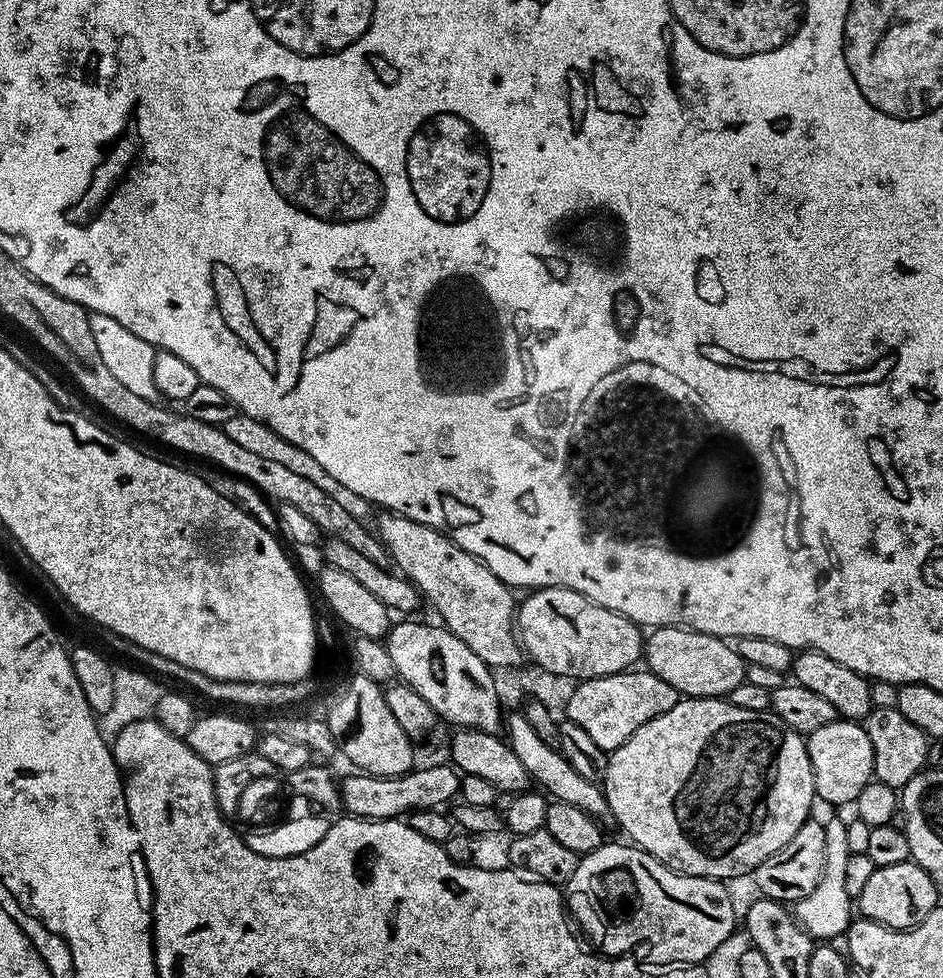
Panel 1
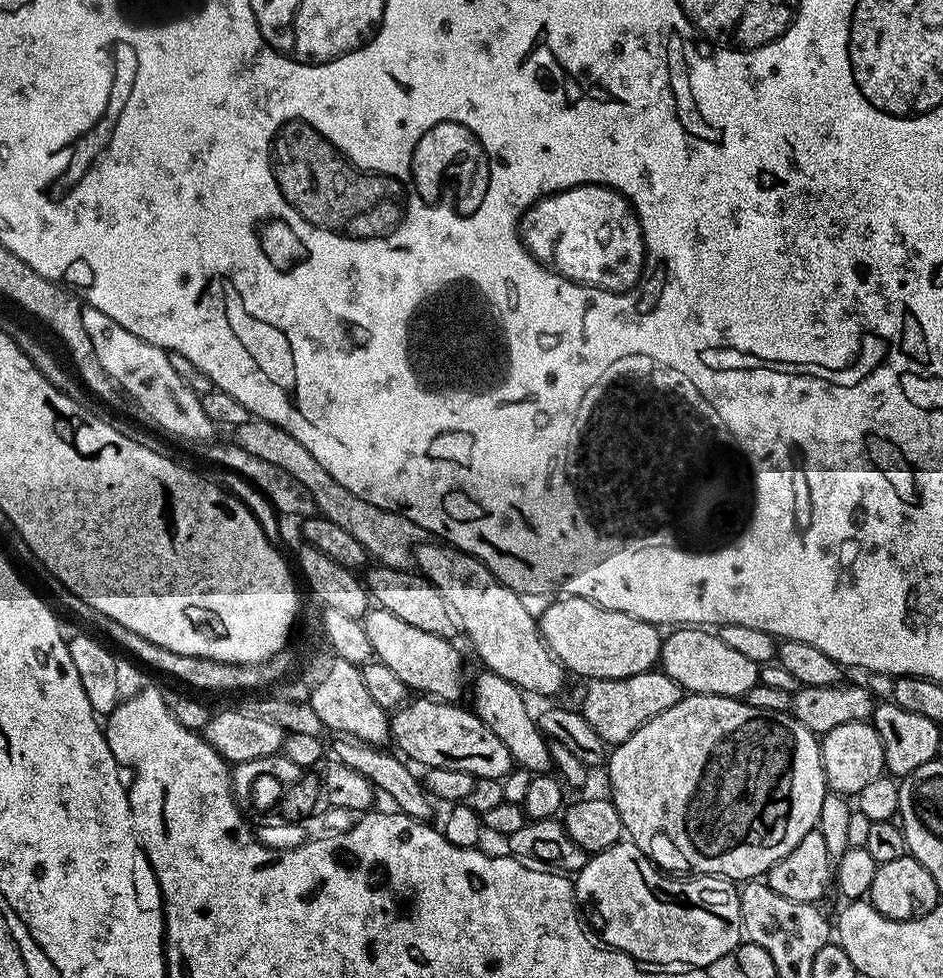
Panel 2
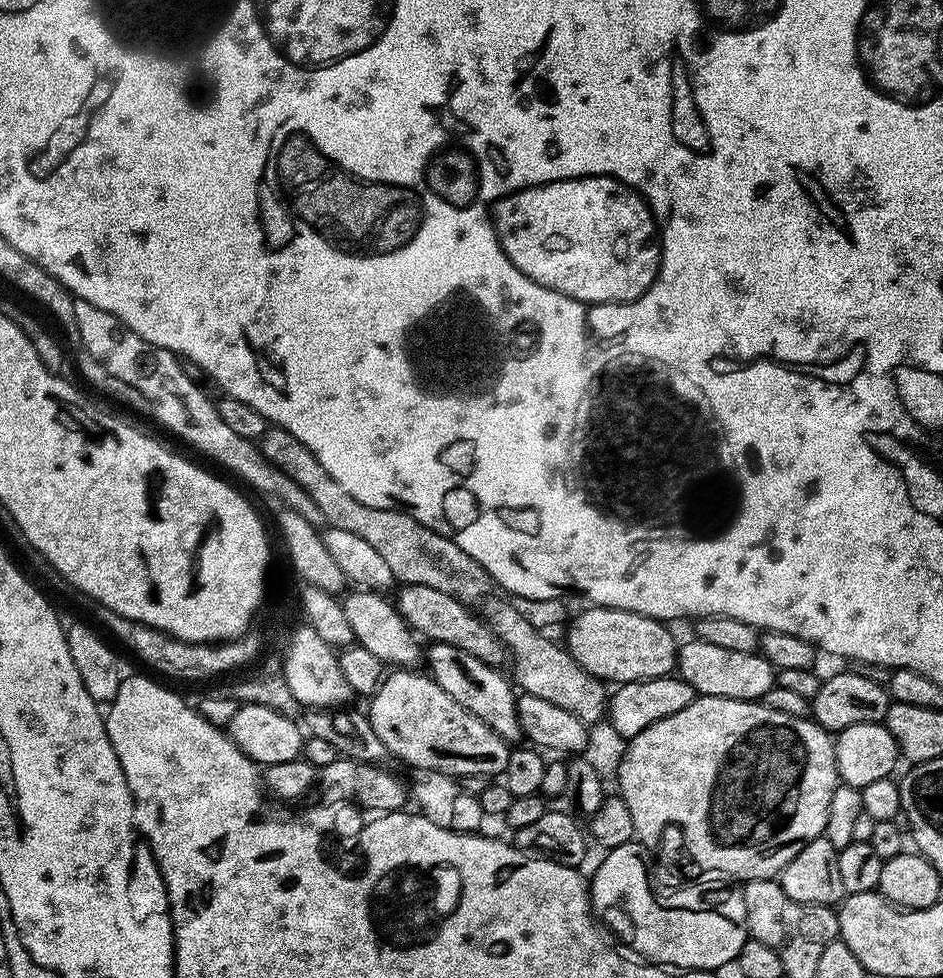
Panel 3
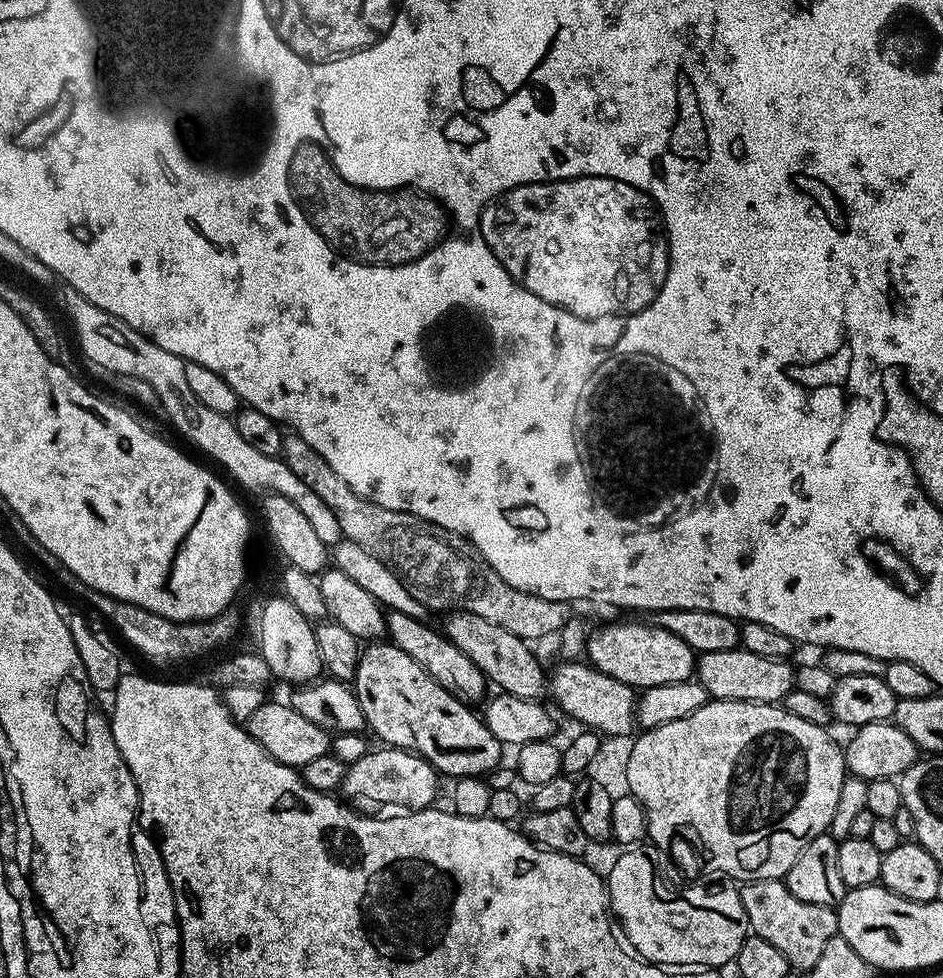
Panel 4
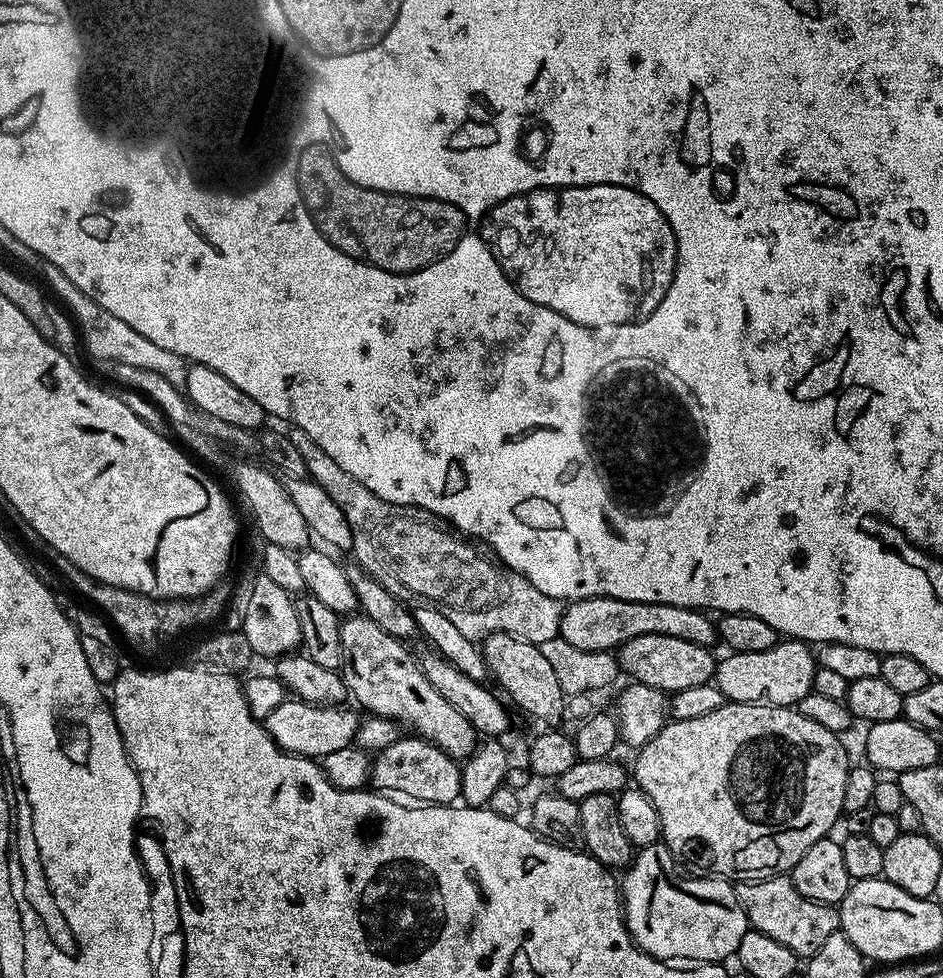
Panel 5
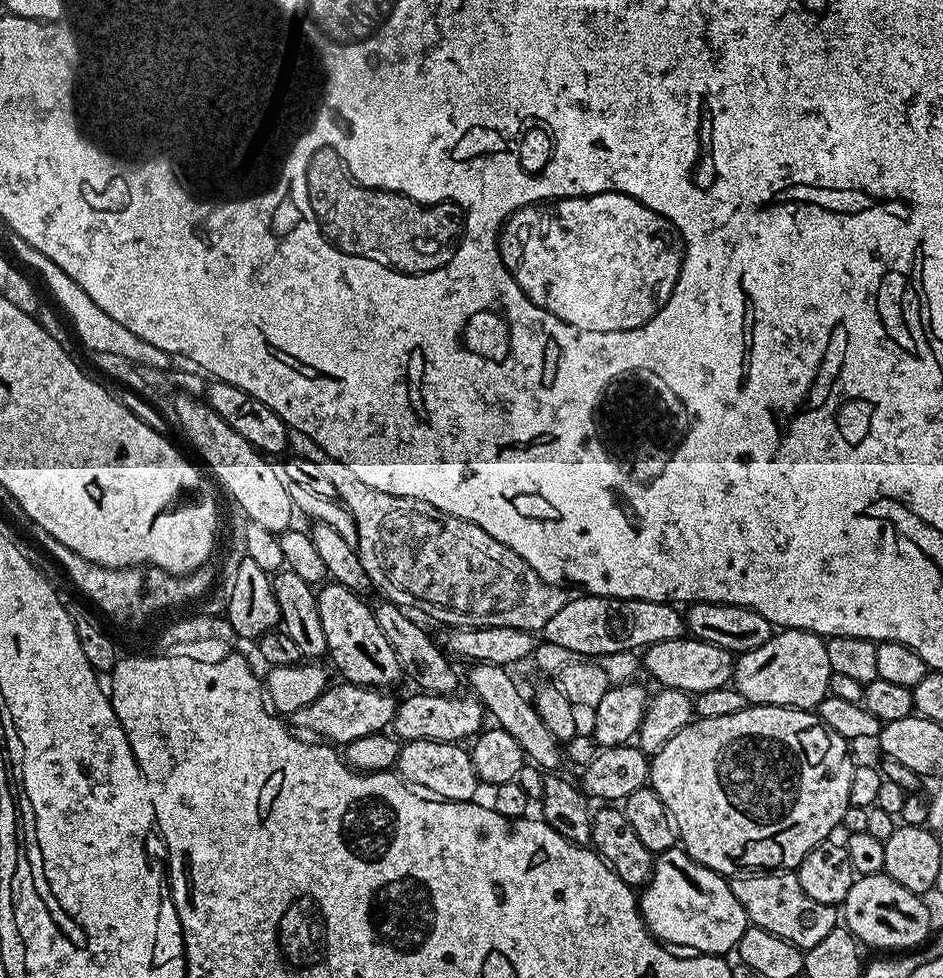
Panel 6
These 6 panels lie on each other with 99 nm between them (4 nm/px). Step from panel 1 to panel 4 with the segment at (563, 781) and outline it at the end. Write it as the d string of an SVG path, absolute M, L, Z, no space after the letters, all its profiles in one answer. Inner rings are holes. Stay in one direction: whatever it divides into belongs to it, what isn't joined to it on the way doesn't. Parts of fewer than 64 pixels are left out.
M389 611L386 616L386 636L398 646L398 650L410 654L410 658L414 658L414 662L418 662L418 666L422 666L422 670L426 670L426 674L430 674L430 678L434 678L434 682L438 682L438 686L442 686L450 695L465 702L483 701L486 679L482 670L466 654L462 654L458 646L451 644L447 636L437 629L436 633L430 625L418 618L410 618L410 614Z

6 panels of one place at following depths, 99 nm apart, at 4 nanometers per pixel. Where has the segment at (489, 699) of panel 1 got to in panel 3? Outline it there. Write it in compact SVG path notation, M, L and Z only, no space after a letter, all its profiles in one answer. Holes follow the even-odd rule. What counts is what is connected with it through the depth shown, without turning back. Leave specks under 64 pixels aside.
M376 590L352 591L356 592L349 591L343 597L342 603L346 610L346 618L350 622L353 641L361 644L366 650L370 650L370 654L374 654L374 658L378 658L385 665L395 666L400 670L415 669L419 665L416 663L419 660L421 663L422 660L422 644L400 616L395 603L389 597L388 600L384 597L387 595Z

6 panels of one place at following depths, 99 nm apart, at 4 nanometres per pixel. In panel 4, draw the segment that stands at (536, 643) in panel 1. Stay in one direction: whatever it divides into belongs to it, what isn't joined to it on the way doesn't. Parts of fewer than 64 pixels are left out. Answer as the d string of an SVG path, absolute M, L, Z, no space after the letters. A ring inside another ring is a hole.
M655 623L608 624L597 632L595 629L587 641L587 663L637 690L693 679L697 659L697 653L678 634L670 634L670 630L662 630Z

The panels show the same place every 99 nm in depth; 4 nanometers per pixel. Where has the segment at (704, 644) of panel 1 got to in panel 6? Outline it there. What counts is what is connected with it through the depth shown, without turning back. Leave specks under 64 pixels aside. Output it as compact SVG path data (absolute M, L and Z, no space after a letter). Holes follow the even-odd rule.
M790 628L777 631L766 643L758 646L758 650L739 653L734 660L732 684L740 691L742 698L749 705L769 704L783 708L816 710L830 694L828 687L832 674L825 641L814 635L813 632L803 632L797 628Z

